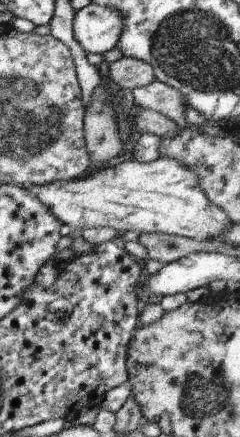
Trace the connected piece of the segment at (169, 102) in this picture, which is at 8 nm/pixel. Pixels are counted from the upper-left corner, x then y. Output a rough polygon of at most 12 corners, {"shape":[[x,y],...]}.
{"shape":[[154,80],[133,89],[134,101],[169,117],[178,128],[188,124],[183,95]]}

